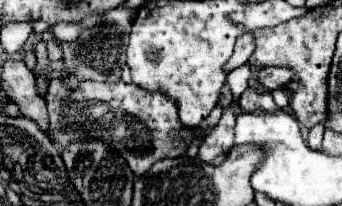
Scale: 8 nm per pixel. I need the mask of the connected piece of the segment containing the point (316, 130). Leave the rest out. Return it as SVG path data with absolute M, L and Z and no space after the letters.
M312 127L310 129L310 133L308 133L308 145L310 145L310 149L322 151L322 133L324 133L322 127Z

